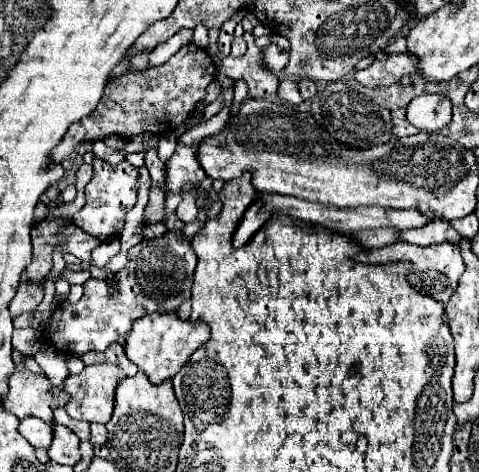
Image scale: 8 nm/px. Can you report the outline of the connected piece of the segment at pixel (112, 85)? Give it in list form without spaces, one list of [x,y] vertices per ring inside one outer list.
[[[190,43],[184,45],[168,63],[160,67],[146,69],[142,73],[128,73],[120,75],[118,79],[110,81],[104,89],[104,97],[100,99],[100,105],[96,105],[96,113],[90,113],[84,117],[84,121],[78,121],[68,129],[64,135],[64,141],[56,145],[56,149],[50,155],[52,163],[62,163],[80,143],[86,141],[98,141],[106,135],[120,135],[120,137],[134,137],[144,131],[148,133],[170,133],[176,131],[178,125],[182,125],[194,107],[204,99],[206,87],[216,75],[216,65],[212,57],[200,49],[198,45]]]

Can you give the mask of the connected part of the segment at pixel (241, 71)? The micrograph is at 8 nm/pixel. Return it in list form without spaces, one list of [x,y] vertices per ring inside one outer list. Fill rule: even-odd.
[[[244,33],[244,39],[248,43],[246,53],[238,59],[226,57],[218,71],[232,77],[232,79],[242,77],[248,83],[248,99],[266,99],[276,93],[278,77],[260,65],[262,53],[256,47],[253,33]]]

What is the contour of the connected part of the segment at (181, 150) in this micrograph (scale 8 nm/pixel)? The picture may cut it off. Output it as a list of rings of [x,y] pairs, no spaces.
[[[196,145],[194,147],[176,147],[176,153],[166,163],[166,183],[164,191],[180,193],[184,183],[198,185],[206,177],[200,163],[196,163]]]

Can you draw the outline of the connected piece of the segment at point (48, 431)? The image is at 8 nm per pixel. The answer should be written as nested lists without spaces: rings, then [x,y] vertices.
[[[26,417],[20,421],[18,431],[36,449],[48,449],[52,443],[52,425],[36,417]]]

